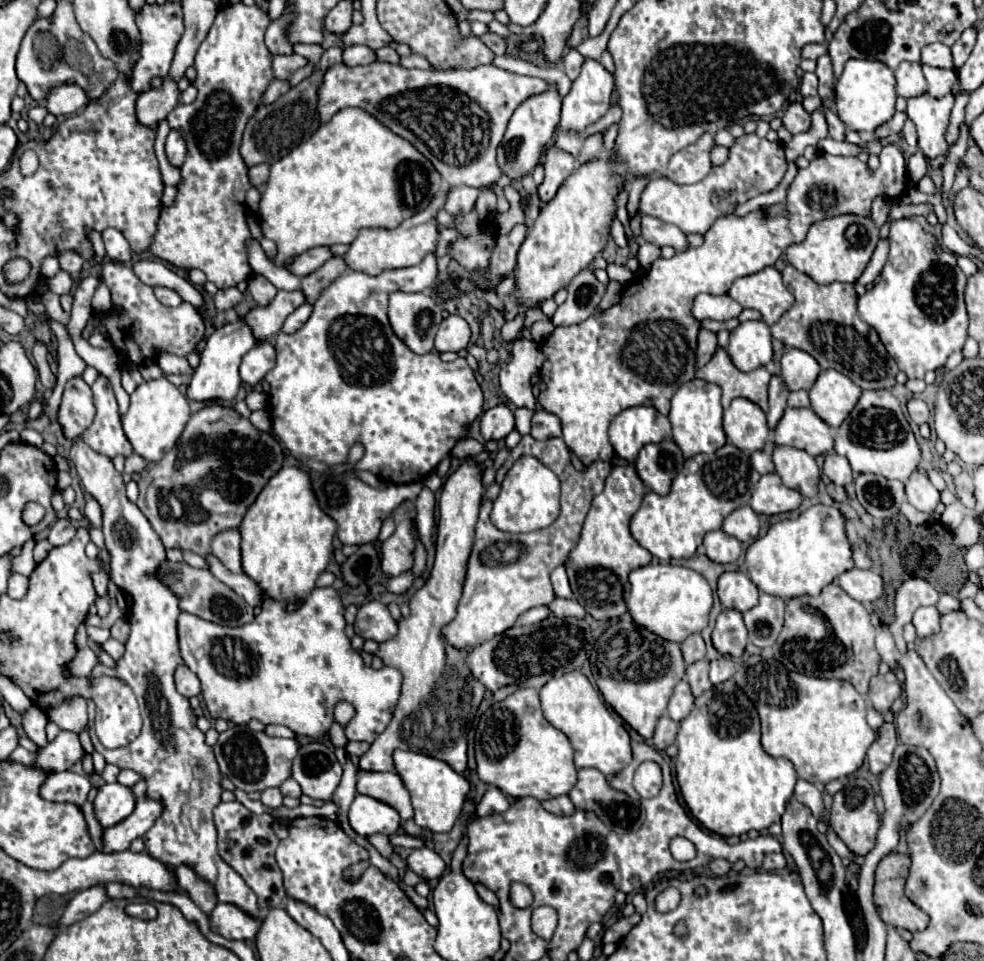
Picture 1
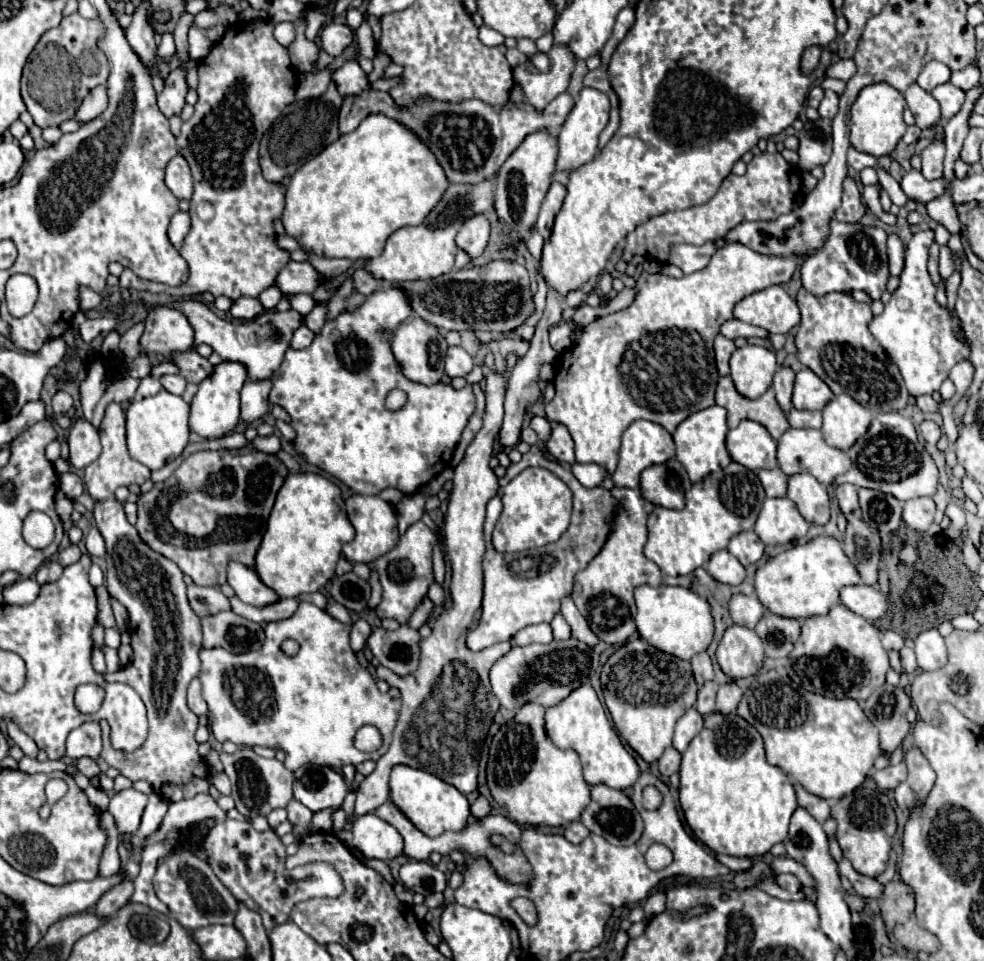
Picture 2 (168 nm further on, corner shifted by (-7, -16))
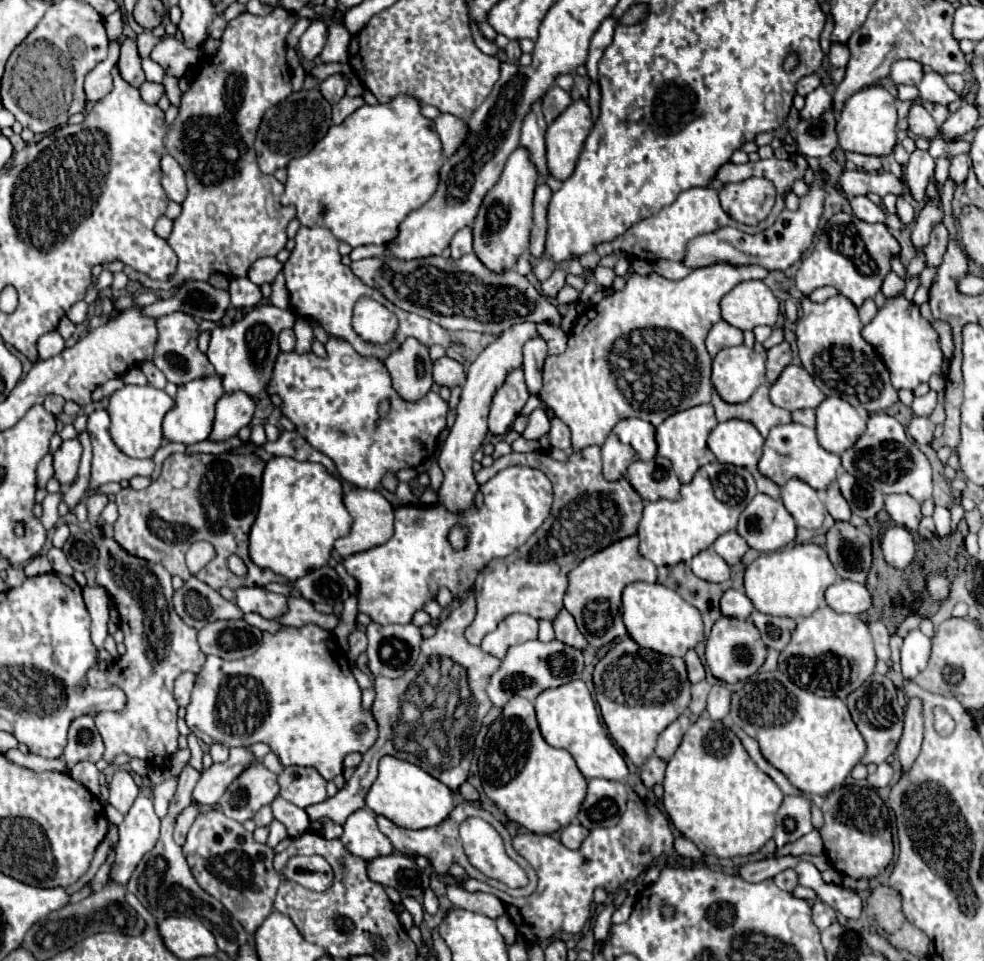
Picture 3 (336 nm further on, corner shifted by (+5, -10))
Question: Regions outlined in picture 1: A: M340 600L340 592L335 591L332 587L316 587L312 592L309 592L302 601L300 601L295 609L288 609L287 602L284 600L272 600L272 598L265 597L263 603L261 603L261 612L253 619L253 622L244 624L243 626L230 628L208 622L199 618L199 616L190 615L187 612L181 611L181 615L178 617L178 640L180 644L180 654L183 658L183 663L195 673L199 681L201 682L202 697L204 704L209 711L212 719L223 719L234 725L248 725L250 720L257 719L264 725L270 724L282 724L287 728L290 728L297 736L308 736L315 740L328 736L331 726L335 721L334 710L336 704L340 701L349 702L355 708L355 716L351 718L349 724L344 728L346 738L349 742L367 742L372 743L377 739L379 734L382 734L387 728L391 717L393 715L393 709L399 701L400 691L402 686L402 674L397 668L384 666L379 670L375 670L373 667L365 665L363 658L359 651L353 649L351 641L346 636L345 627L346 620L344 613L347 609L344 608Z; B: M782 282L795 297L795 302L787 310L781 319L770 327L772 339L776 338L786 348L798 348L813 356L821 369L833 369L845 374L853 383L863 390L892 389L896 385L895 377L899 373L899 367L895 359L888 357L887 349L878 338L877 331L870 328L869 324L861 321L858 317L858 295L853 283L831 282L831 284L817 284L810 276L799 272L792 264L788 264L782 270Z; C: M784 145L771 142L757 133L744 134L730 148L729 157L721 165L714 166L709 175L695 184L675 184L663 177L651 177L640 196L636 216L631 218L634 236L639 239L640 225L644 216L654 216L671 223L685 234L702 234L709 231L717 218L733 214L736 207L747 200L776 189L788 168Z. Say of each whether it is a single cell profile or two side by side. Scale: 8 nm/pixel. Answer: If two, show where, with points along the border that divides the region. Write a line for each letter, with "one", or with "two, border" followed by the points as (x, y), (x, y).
A: one
B: one
C: one

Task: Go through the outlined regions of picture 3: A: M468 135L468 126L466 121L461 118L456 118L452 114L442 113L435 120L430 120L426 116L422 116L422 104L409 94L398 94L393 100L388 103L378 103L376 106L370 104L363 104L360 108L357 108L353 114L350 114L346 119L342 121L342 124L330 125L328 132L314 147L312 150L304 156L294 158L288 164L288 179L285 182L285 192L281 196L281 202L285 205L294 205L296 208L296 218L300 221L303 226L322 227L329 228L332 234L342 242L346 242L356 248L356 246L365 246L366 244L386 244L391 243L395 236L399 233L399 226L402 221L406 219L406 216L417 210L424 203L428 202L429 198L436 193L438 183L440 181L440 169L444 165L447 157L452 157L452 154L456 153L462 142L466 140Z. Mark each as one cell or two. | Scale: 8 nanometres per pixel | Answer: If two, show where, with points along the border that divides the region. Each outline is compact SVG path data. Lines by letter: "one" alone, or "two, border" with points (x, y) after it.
A: two, border (433, 120), (434, 129), (439, 135), (443, 154), (446, 157)

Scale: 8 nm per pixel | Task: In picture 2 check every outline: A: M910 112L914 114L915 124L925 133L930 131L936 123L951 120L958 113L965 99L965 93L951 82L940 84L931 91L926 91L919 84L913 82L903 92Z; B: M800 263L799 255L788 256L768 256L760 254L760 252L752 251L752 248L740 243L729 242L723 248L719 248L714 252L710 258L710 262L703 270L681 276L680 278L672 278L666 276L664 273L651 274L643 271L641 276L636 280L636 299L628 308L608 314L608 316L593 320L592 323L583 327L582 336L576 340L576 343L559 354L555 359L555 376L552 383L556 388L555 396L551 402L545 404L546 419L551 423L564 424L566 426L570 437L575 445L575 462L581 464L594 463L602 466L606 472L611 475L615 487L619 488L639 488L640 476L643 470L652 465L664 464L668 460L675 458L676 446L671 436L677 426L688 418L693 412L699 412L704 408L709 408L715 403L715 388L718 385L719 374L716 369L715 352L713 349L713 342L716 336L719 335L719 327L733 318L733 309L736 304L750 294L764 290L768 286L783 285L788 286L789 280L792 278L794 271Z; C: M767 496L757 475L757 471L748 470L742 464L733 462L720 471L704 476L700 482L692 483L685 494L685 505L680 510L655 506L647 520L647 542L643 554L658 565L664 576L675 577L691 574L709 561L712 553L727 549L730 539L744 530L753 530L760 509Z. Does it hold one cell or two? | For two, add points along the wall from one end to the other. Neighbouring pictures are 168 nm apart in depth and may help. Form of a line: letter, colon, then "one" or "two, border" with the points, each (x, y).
A: two, border (930, 91), (929, 93), (939, 105), (942, 121)
B: two, border (670, 433), (654, 421), (643, 418), (636, 419), (620, 436), (617, 463), (611, 475)
C: one

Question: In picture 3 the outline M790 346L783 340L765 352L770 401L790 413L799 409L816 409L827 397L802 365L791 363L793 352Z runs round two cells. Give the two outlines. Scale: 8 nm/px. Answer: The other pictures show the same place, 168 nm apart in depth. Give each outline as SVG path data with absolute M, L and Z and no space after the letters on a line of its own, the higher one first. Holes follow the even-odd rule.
M783 340L783 342L772 346L770 350L765 352L765 368L768 385L774 384L778 380L778 377L780 377L780 374L782 374L784 368L791 364L793 352L790 346L790 343Z
M793 363L784 368L774 384L769 385L769 397L775 406L790 413L799 409L816 409L827 398L804 367Z

